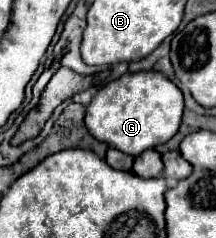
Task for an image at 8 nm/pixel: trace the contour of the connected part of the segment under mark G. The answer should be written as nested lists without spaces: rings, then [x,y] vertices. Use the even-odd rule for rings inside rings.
[[[127,72],[105,84],[87,106],[85,124],[89,132],[117,150],[139,156],[141,152],[171,140],[181,124],[183,94],[163,72]]]

